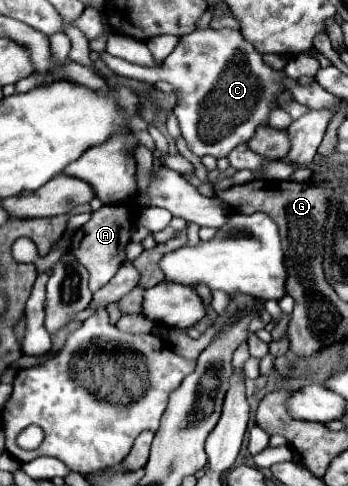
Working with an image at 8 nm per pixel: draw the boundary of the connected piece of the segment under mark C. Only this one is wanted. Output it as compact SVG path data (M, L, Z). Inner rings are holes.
M196 29L194 33L184 35L176 49L166 57L166 61L160 67L144 67L144 65L134 65L128 63L124 59L112 57L108 53L102 55L104 63L118 75L122 77L130 77L130 79L164 79L168 81L174 91L176 91L176 107L174 107L174 115L180 123L180 131L182 137L186 139L188 147L196 153L196 155L228 155L236 145L248 143L254 133L262 127L268 125L268 117L270 117L270 109L278 105L278 95L284 93L284 79L286 73L284 71L276 71L272 67L268 67L262 61L262 55L254 49L252 43L248 43L242 33L238 29ZM276 81L276 97L270 97L270 85Z

